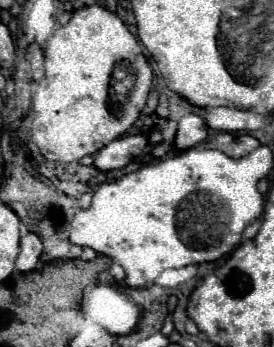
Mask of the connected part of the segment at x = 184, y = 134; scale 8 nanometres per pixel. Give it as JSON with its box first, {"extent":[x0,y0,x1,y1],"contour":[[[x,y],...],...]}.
{"extent":[172,114,206,152],"contour":[[[186,114],[178,120],[178,126],[176,126],[176,132],[172,136],[172,146],[174,150],[178,152],[184,152],[184,150],[190,150],[198,144],[202,144],[206,140],[206,124],[200,116],[196,114]]]}

